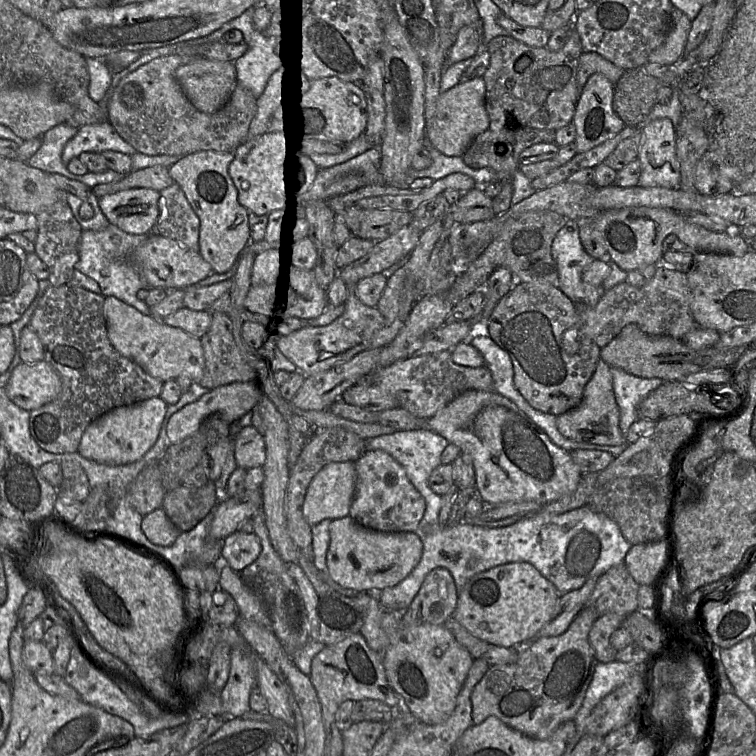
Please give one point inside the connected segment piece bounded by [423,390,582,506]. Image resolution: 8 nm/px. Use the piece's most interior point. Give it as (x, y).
(514, 460)

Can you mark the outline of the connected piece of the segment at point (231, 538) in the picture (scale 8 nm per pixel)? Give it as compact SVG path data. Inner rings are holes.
M236 531L223 540L221 555L240 573L257 560L261 551L261 542L255 533Z

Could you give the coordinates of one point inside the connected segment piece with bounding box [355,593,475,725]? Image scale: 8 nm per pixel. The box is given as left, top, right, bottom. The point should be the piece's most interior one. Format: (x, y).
(425, 665)

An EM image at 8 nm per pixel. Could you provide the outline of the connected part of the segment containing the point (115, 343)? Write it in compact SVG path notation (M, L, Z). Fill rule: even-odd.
M114 296L105 297L103 315L108 339L114 349L139 365L150 376L163 383L179 376L187 376L197 383L202 379L205 358L200 338L180 328L166 325L161 319L144 315Z

